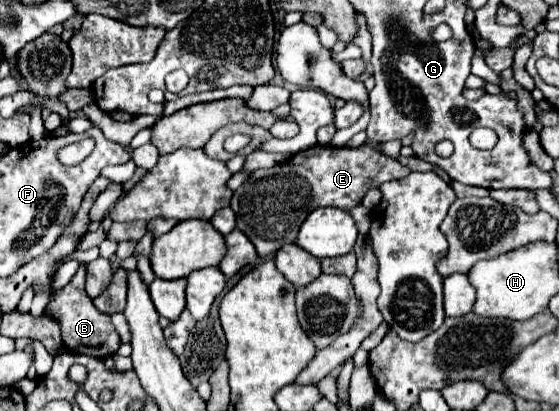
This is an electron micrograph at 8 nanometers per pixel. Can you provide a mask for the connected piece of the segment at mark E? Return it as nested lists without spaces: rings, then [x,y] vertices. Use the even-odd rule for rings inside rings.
[[[316,143],[292,155],[288,161],[270,169],[254,171],[232,197],[236,227],[254,243],[262,259],[272,257],[280,247],[294,243],[300,225],[316,207],[338,207],[350,211],[362,203],[370,187],[380,187],[386,181],[406,177],[410,169],[396,159],[390,159],[370,145],[334,147]]]

